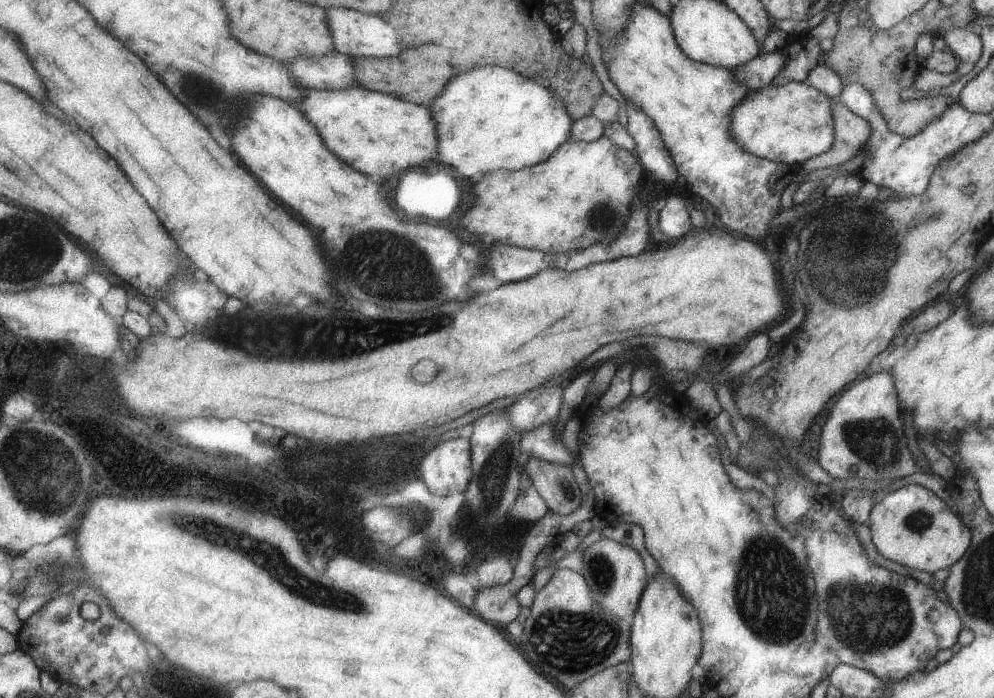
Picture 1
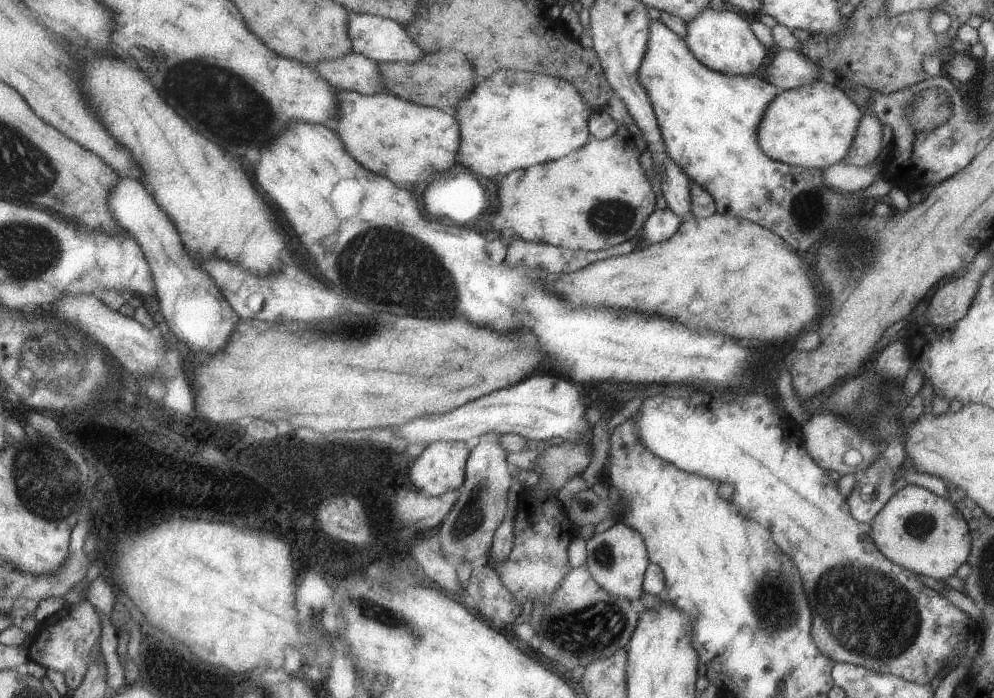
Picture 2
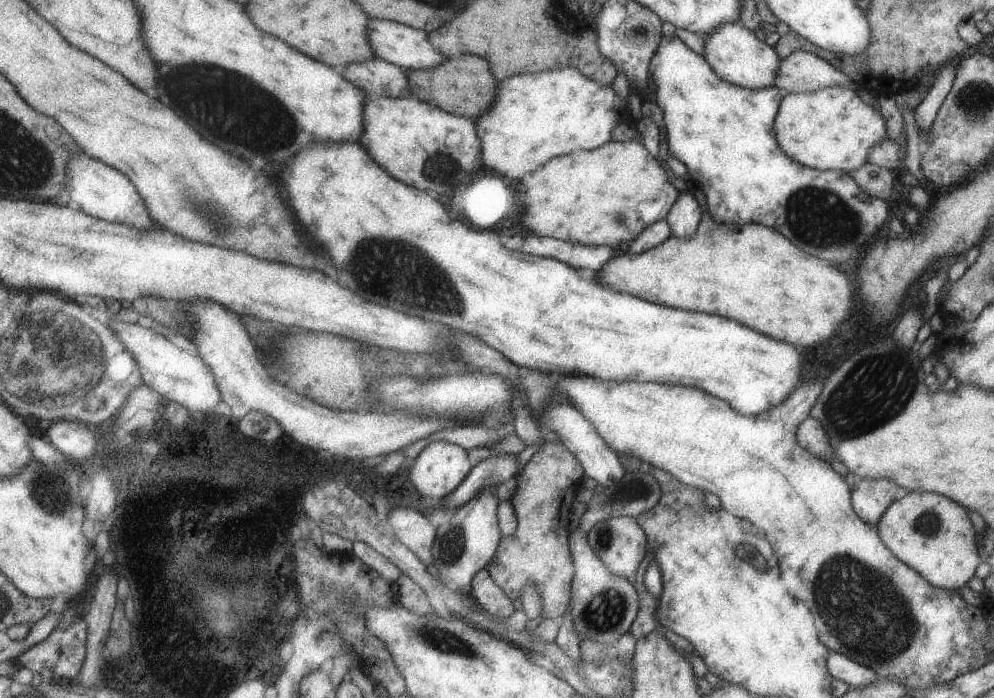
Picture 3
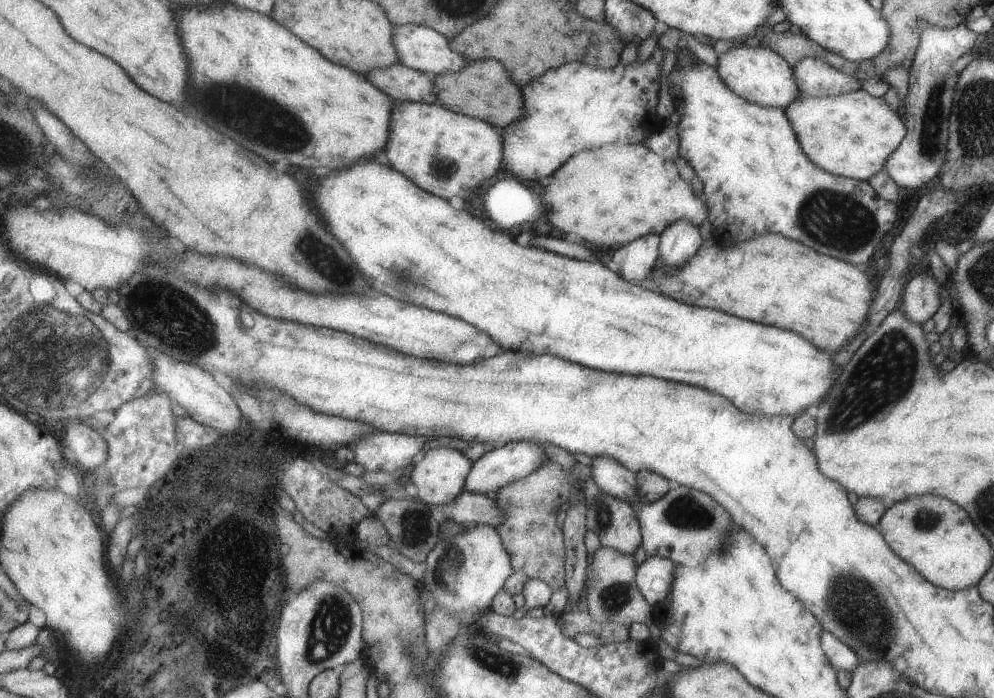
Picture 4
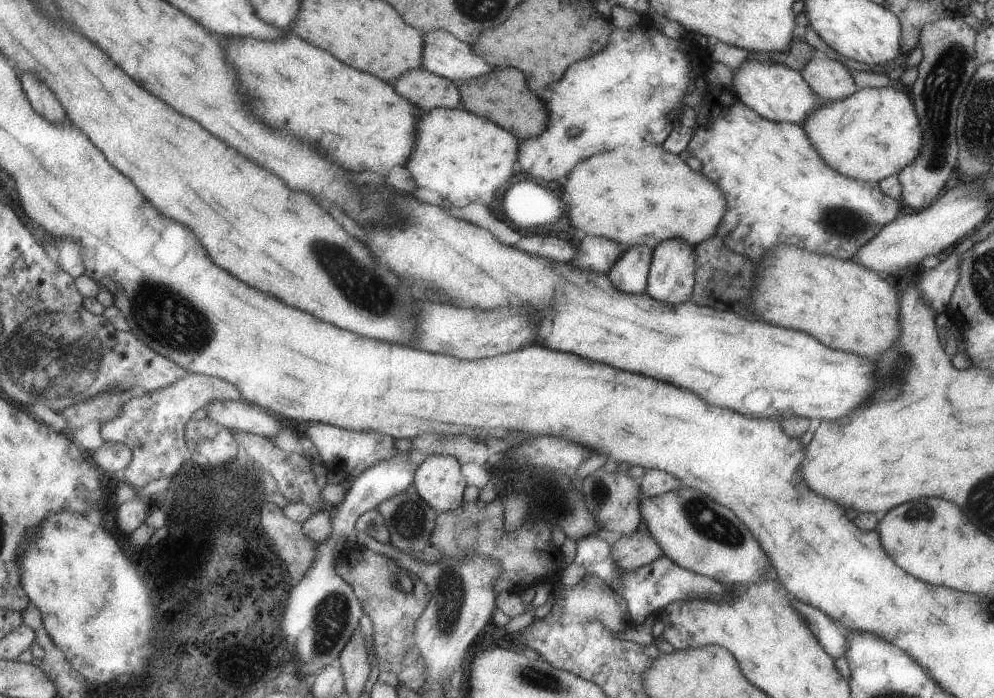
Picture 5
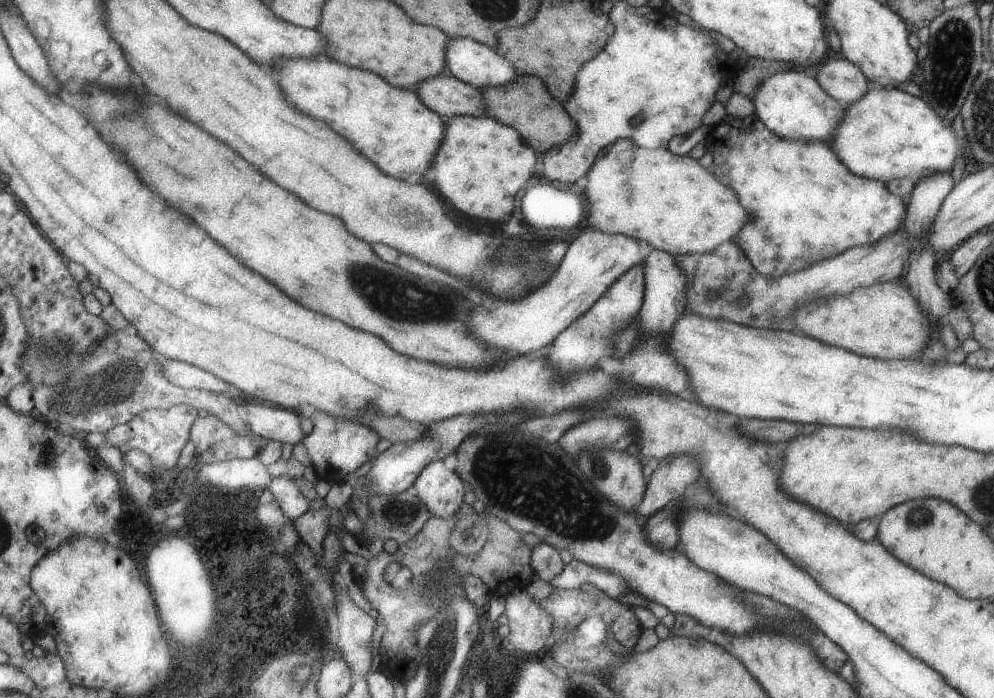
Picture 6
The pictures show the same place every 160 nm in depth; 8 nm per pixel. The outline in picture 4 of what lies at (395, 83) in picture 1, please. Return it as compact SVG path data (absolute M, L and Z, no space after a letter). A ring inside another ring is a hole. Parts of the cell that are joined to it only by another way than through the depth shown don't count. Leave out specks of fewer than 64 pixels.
M472 59L465 69L434 76L439 104L462 115L484 120L503 130L526 116L521 87L497 59Z

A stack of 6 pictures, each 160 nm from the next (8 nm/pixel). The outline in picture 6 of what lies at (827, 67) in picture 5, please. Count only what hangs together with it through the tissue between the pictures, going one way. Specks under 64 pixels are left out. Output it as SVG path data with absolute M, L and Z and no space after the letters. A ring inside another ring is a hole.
M833 58L823 59L817 66L808 67L806 71L831 98L843 101L845 104L858 101L872 87L859 67L846 58L839 58L836 61Z

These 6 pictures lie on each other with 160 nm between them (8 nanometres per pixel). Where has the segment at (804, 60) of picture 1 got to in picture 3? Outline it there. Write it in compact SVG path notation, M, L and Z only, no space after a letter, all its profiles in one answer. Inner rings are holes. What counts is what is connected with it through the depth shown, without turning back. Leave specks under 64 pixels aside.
M675 35L662 36L659 39L659 44L648 64L648 76L651 77L653 86L655 86L653 91L653 93L655 93L655 102L663 115L661 122L665 129L667 152L687 167L690 181L695 180L695 182L701 186L701 190L705 195L705 204L707 204L708 213L715 222L729 226L757 223L766 227L769 226L769 228L775 228L779 234L783 234L783 236L785 236L793 246L797 246L799 250L803 250L804 253L815 256L815 258L825 258L825 260L829 260L829 262L857 262L857 260L859 260L859 254L865 252L865 248L875 242L877 230L881 230L881 228L887 225L885 224L885 222L887 222L885 219L887 218L887 204L885 204L885 201L865 194L857 186L856 182L853 182L845 173L832 170L822 171L812 169L791 160L786 154L783 154L783 151L775 142L772 126L780 100L786 91L779 90L773 85L760 89L750 89L724 81L711 70L711 67L705 62L705 59L701 55L690 50Z

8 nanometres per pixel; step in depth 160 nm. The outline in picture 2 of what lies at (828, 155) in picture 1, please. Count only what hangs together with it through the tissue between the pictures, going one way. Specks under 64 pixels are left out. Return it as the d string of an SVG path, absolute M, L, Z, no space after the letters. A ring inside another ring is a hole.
M864 114L859 119L855 134L850 142L850 148L840 160L846 165L866 167L878 155L883 136L882 124L872 114Z

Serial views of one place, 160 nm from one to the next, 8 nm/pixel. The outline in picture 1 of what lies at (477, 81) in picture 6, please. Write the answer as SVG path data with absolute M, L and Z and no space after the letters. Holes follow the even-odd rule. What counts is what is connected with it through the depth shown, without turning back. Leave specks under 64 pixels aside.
M329 7L326 9L326 17L329 19L330 31L334 36L336 50L339 53L351 57L381 58L399 57L402 53L403 46L395 32L396 28L379 15L345 7Z

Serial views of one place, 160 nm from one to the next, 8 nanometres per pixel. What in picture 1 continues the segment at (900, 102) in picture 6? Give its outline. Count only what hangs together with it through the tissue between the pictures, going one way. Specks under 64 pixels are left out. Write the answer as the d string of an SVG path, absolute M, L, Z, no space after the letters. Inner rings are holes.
M804 82L767 85L748 94L730 112L730 137L753 156L792 165L824 153L833 142L830 97Z

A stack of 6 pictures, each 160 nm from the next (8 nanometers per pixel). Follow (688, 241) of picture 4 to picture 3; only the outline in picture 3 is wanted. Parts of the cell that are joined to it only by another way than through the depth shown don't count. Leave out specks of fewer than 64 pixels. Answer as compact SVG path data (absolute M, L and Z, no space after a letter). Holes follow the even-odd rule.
M686 190L678 192L678 197L665 218L674 237L684 239L695 232L701 215L701 208L697 203Z

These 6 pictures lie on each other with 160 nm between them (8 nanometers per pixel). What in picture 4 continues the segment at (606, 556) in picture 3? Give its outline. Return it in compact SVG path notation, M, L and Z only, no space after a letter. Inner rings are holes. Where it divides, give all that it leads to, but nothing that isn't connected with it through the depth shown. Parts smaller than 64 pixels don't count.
M600 492L586 510L586 530L596 536L599 546L624 555L632 555L642 544L634 507L608 493Z

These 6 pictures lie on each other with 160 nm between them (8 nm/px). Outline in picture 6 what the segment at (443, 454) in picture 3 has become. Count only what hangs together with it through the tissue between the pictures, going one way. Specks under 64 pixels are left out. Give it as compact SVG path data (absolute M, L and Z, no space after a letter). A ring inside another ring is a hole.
M443 459L430 462L414 486L432 514L444 519L450 519L466 502L469 487L456 470L445 466Z

